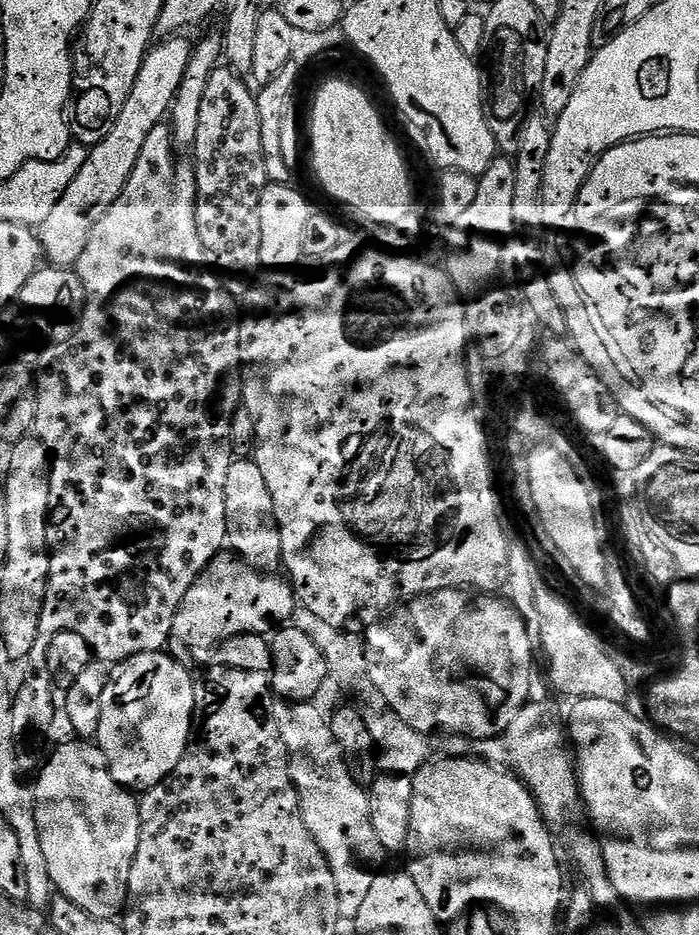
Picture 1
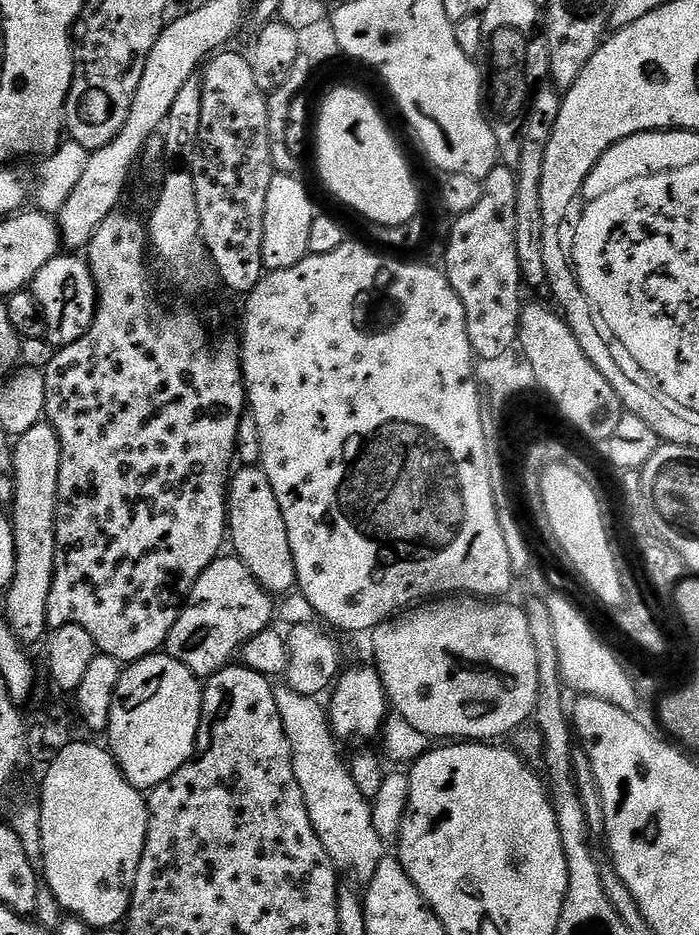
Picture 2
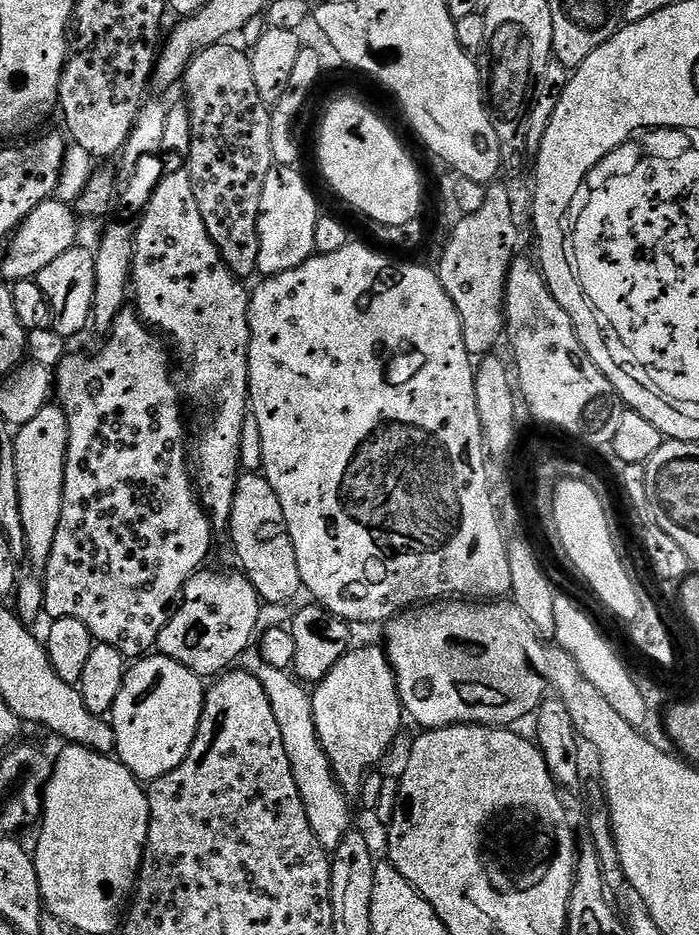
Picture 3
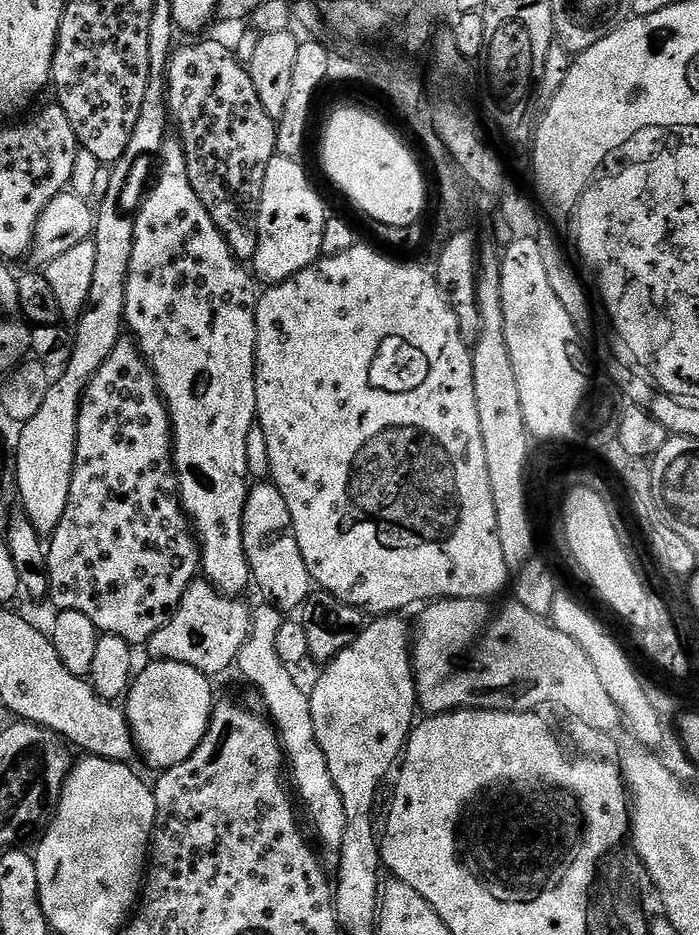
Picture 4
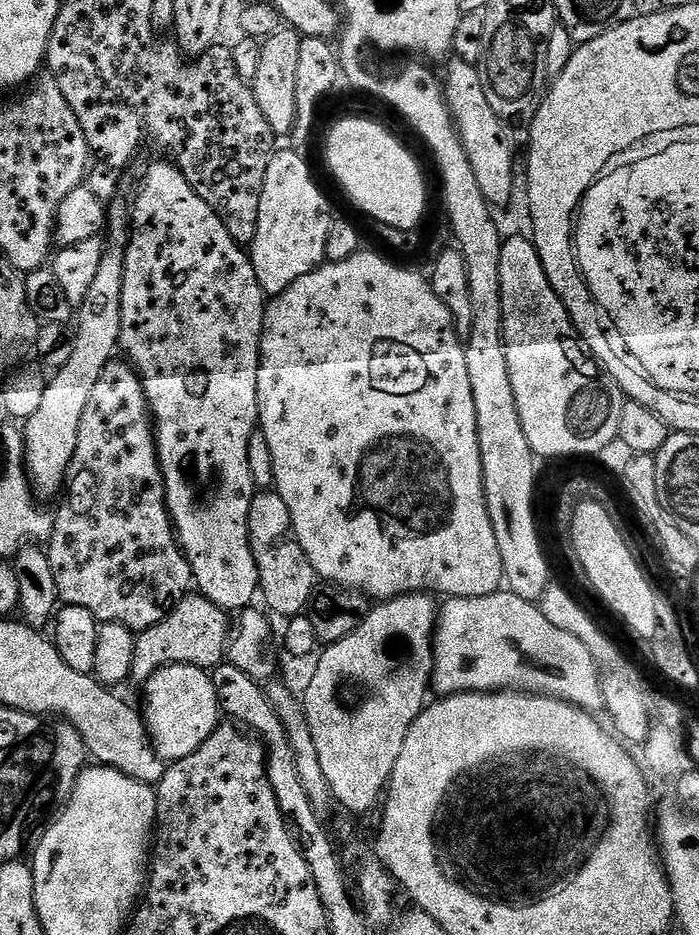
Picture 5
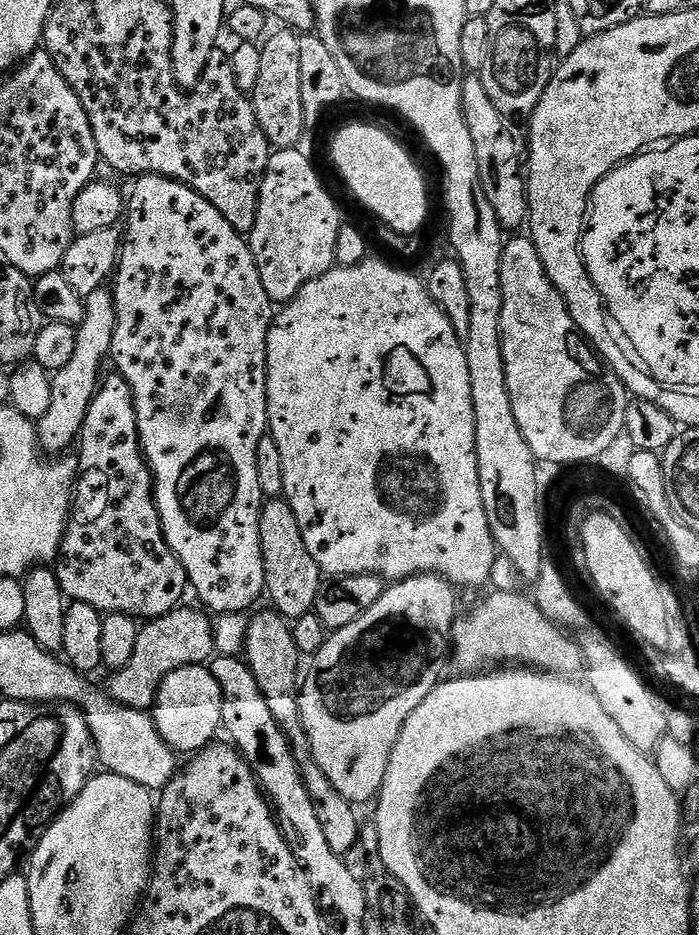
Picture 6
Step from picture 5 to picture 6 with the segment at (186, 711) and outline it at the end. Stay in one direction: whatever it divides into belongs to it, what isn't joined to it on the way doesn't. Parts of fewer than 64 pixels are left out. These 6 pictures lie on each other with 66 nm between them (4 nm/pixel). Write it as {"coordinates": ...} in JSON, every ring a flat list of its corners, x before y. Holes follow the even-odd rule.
{"coordinates":[[191,664,185,668,176,668,156,689,154,719,158,734,177,754,195,754,217,739,216,731,222,728,223,690,215,681,208,666]]}

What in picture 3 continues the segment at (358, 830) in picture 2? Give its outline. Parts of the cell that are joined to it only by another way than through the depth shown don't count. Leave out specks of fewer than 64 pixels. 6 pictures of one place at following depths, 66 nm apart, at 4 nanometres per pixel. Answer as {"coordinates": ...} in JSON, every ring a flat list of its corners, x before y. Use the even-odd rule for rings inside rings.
{"coordinates":[[259,651,245,652,242,657,242,668,254,678,258,678,258,682,262,682,262,690,266,690,270,706,274,706,274,719,278,722,278,730,282,730,282,742,286,745,286,754,294,770,294,782,298,782,298,794,306,806,306,818,318,842,322,842,322,846,326,849,336,849,353,827,352,808,348,805,349,797,336,780,330,762,320,745,318,730,314,724,312,692,291,671,283,672,270,666]]}

